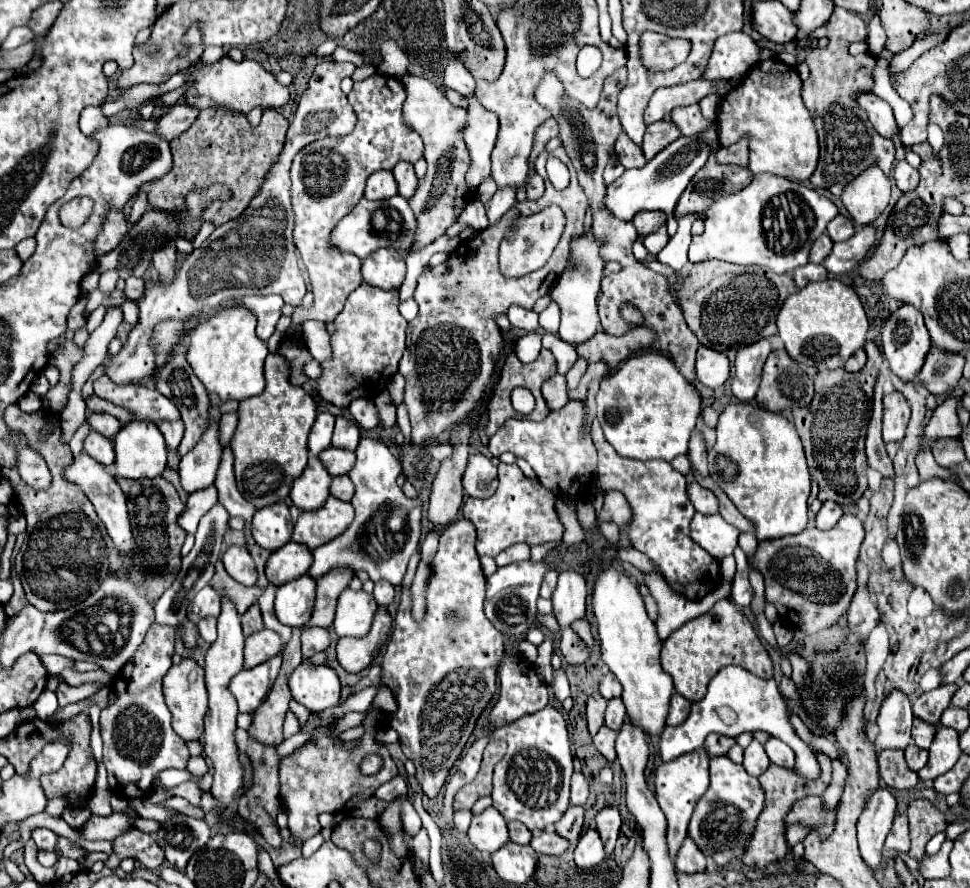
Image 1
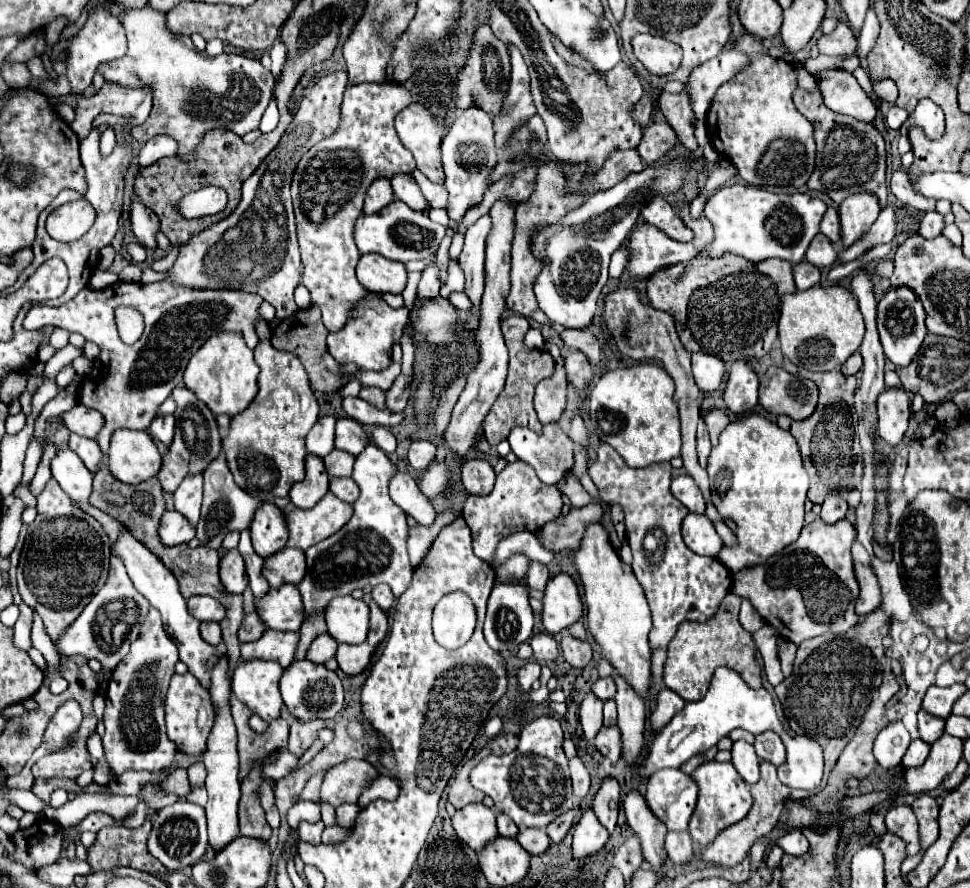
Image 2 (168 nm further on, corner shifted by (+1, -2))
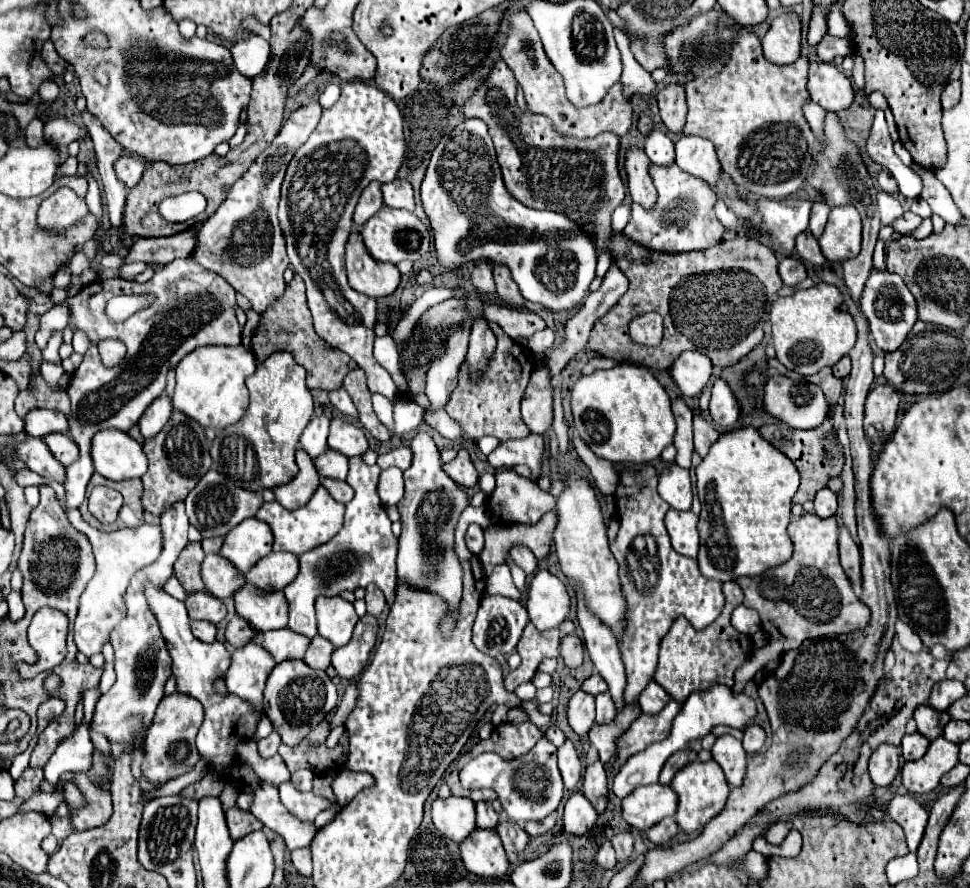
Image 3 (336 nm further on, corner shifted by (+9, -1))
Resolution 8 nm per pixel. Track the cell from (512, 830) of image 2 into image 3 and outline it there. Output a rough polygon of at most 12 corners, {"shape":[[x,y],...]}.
{"shape":[[486,801],[476,803],[476,825],[494,829],[498,813]]}

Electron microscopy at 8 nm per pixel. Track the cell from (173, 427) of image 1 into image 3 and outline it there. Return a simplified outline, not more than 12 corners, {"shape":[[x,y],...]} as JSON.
{"shape":[[162,393],[138,419],[142,437],[158,435],[172,413]]}

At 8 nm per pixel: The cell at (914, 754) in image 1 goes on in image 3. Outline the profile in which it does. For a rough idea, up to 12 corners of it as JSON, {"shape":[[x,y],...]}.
{"shape":[[918,731],[904,735],[902,757],[920,759],[930,741]]}

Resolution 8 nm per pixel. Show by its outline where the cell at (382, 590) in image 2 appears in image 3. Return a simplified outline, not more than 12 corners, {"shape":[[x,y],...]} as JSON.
{"shape":[[374,585],[366,587],[368,613],[380,617],[386,599]]}

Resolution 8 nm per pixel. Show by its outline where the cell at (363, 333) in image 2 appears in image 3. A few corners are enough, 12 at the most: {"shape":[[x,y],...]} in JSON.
{"shape":[[372,395],[374,413],[394,435],[392,401]]}

